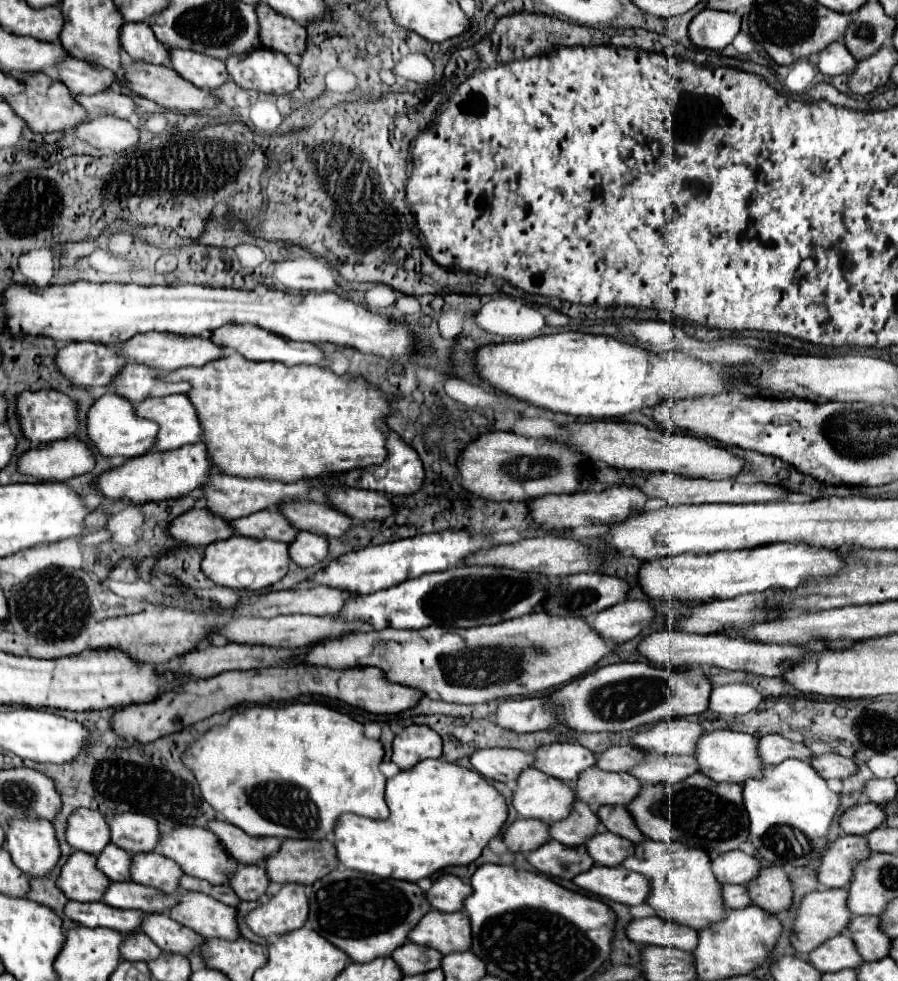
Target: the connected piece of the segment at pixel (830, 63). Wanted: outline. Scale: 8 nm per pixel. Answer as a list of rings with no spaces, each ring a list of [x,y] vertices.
[[[835,42],[819,54],[817,66],[827,76],[839,76],[839,74],[851,74],[857,66],[857,60],[851,56],[851,52],[843,42]]]

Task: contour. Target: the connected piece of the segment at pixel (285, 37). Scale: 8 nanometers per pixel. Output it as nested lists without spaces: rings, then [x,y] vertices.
[[[267,4],[257,6],[261,24],[261,44],[281,54],[303,54],[307,46],[307,30],[295,20],[271,10]]]

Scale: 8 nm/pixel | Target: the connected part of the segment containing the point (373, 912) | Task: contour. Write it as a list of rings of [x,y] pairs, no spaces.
[[[335,868],[331,874],[317,880],[311,886],[309,906],[311,910],[305,926],[347,952],[353,962],[371,962],[391,956],[395,948],[405,944],[411,928],[431,910],[425,892],[417,884],[383,880],[349,868]]]

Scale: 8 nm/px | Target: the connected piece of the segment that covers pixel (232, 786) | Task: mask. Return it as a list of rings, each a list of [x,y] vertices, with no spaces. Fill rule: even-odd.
[[[287,704],[281,708],[251,706],[235,714],[225,726],[205,732],[183,756],[183,762],[195,772],[201,796],[231,824],[243,828],[251,836],[277,838],[331,838],[339,816],[359,814],[385,820],[389,808],[385,804],[385,782],[379,764],[385,756],[379,740],[367,738],[363,724],[333,708],[321,704]]]

